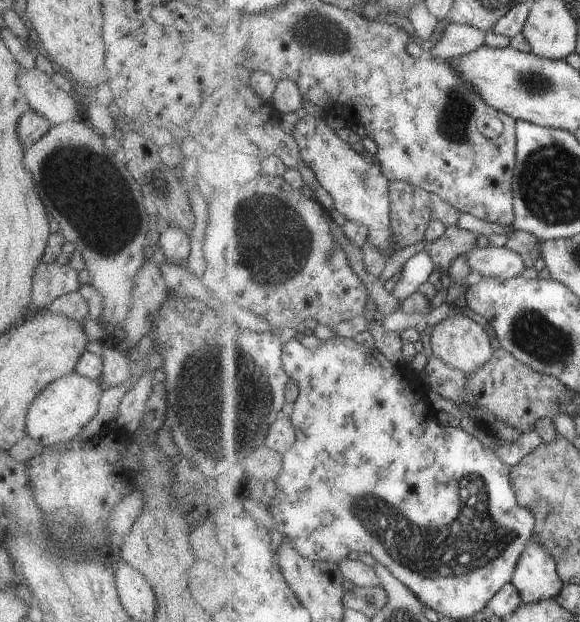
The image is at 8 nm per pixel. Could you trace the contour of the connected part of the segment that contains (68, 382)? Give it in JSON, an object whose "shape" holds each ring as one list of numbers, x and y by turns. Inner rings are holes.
{"shape":[[76,372,54,380,29,405,26,414,26,436,35,443,36,447,55,446,78,439,85,435,86,426,99,413,98,404,102,393,98,380,91,380]]}

